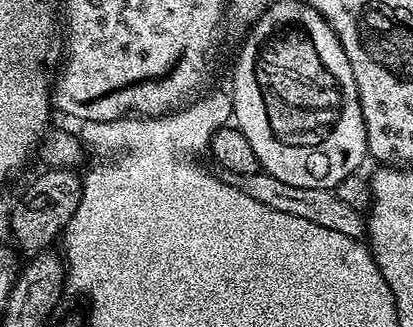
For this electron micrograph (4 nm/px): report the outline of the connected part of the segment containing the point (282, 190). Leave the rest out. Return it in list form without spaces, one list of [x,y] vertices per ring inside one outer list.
[[[225,168],[218,170],[217,176],[226,183],[237,187],[249,199],[257,199],[257,203],[265,203],[265,207],[273,207],[273,211],[285,211],[285,215],[297,215],[297,219],[309,219],[309,223],[317,223],[317,227],[329,227],[329,231],[341,231],[341,235],[359,239],[365,233],[365,217],[360,210],[349,207],[335,193],[334,189],[321,187],[293,187],[293,183],[284,183],[282,179],[273,179],[273,175],[264,173],[234,173]]]

